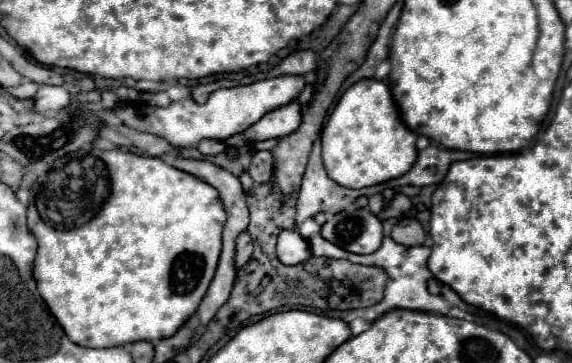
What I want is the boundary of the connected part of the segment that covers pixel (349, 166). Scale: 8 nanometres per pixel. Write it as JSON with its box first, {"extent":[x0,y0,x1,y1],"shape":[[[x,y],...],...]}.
{"extent":[323,79,417,187],"shape":[[[361,79],[337,101],[323,133],[323,163],[329,177],[343,187],[371,187],[405,175],[417,159],[417,135],[405,127],[385,81]]]}

